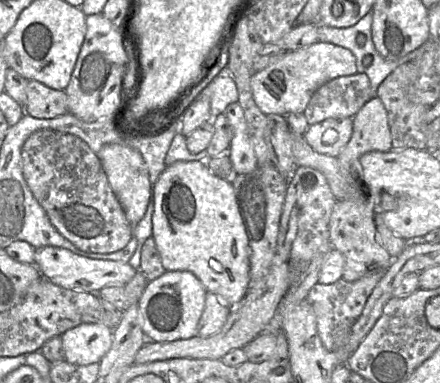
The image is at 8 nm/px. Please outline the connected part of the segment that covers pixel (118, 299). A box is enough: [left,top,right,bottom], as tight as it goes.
[98,270,148,311]

